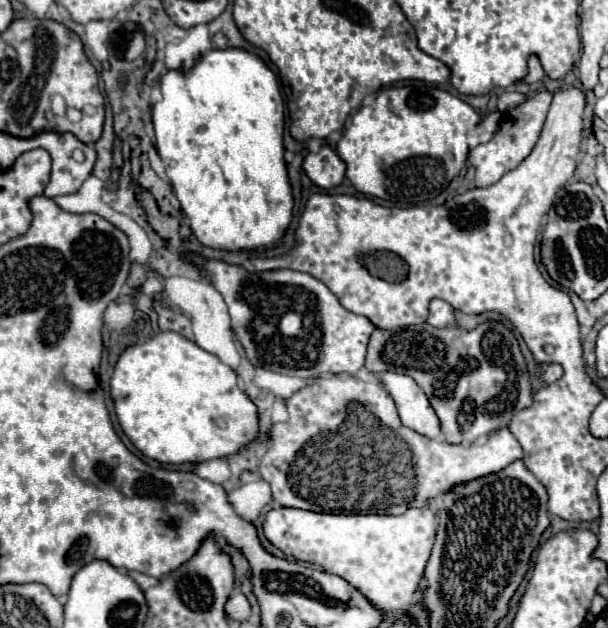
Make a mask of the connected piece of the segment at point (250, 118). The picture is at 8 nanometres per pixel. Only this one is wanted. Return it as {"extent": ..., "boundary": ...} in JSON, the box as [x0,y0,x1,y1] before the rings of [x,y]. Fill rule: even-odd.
{"extent":[152,50,294,252],"boundary":[[[210,50],[204,58],[196,62],[196,66],[190,70],[190,74],[168,70],[160,78],[160,90],[162,90],[162,100],[154,104],[152,108],[152,122],[154,122],[154,132],[156,132],[156,150],[166,164],[166,174],[170,178],[170,184],[174,188],[176,198],[180,200],[182,212],[190,220],[190,228],[194,236],[208,248],[218,248],[218,250],[228,250],[228,252],[240,252],[240,250],[268,250],[274,248],[282,234],[288,230],[292,224],[292,208],[294,208],[294,196],[292,196],[292,186],[288,180],[286,172],[286,162],[284,162],[284,144],[282,144],[282,132],[284,132],[284,102],[278,90],[278,80],[270,68],[256,56],[246,50]]]}

